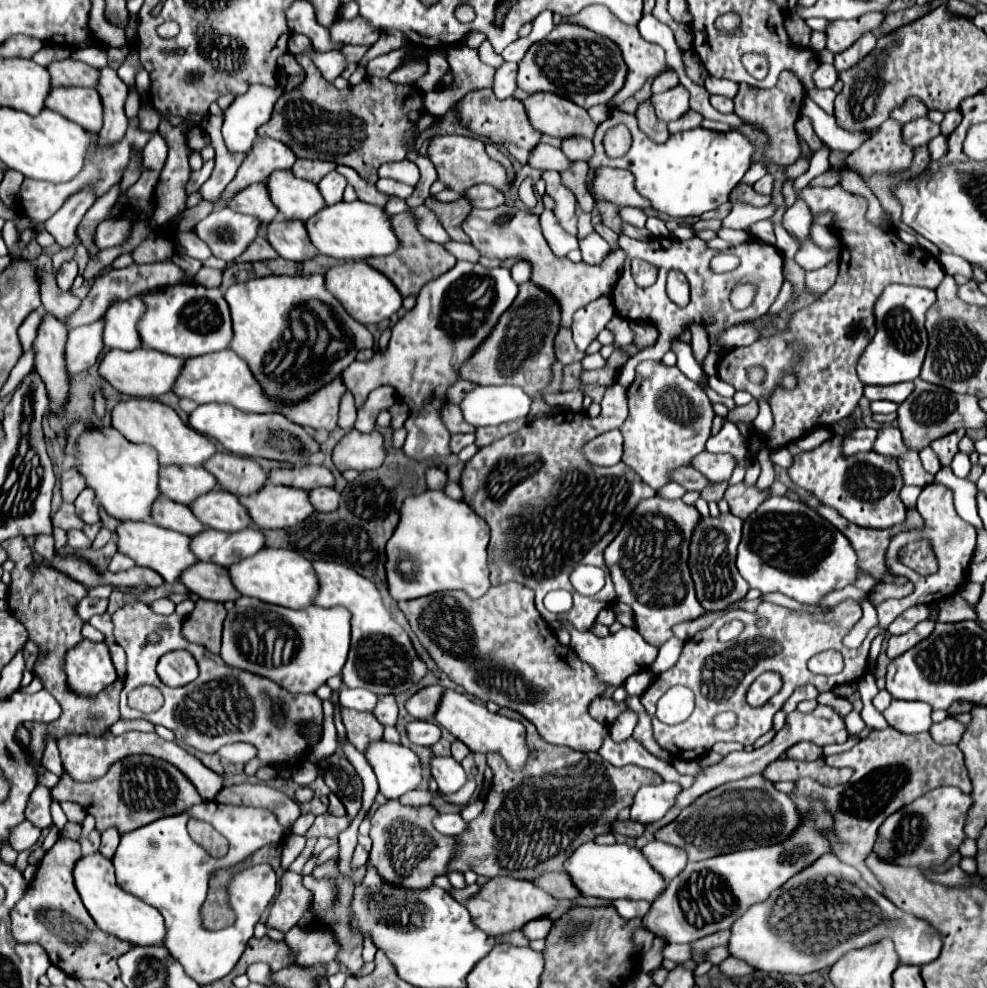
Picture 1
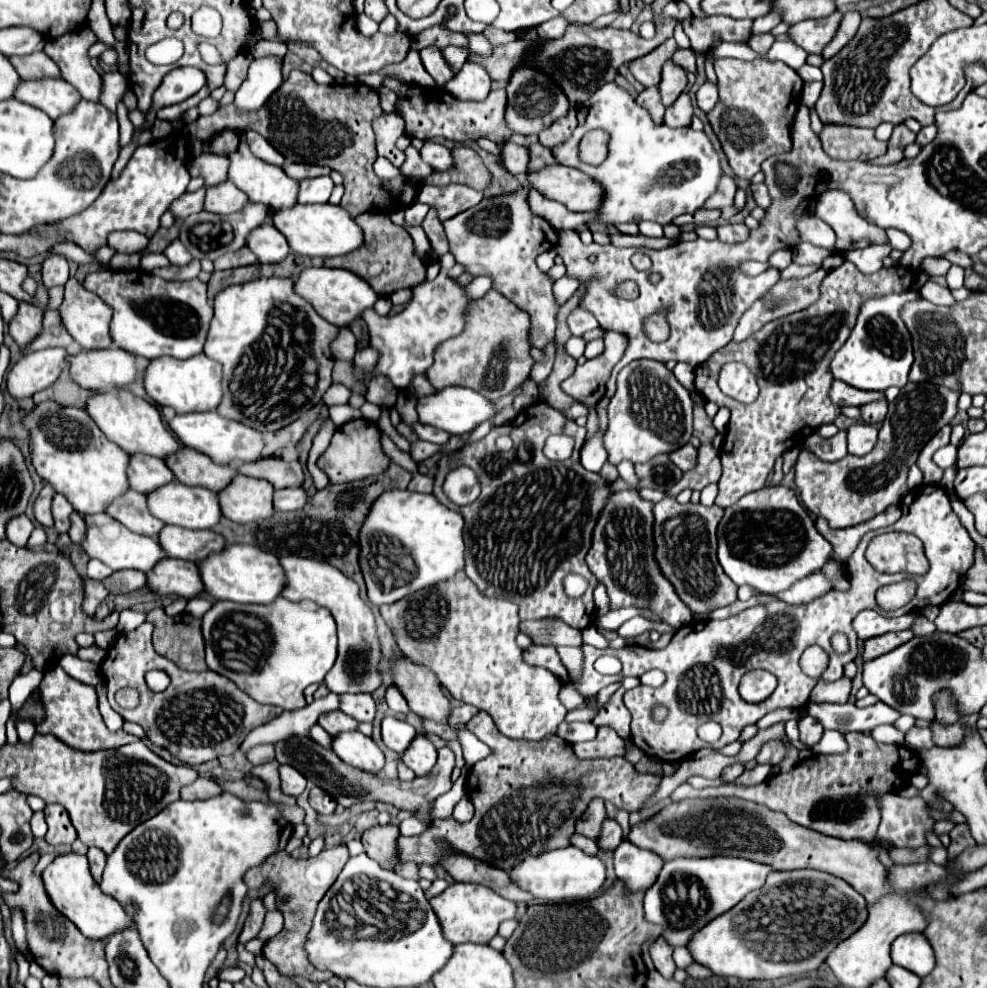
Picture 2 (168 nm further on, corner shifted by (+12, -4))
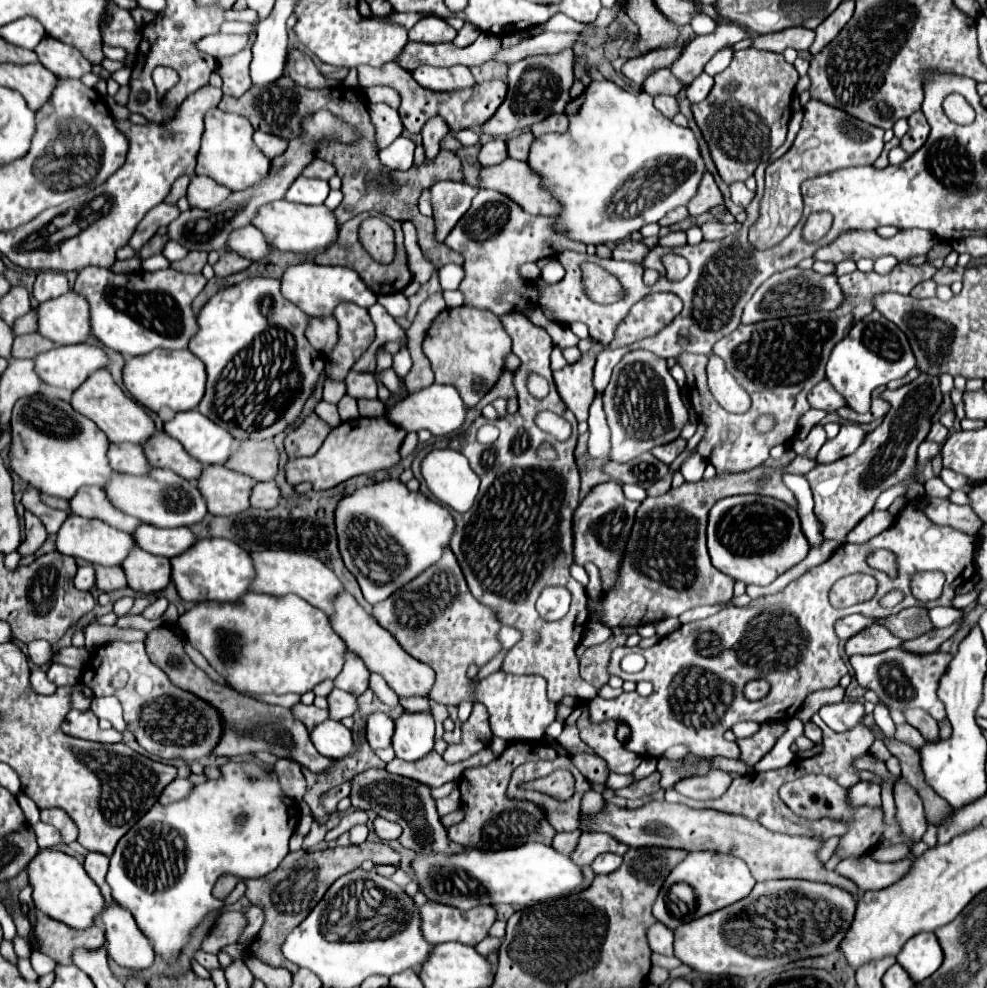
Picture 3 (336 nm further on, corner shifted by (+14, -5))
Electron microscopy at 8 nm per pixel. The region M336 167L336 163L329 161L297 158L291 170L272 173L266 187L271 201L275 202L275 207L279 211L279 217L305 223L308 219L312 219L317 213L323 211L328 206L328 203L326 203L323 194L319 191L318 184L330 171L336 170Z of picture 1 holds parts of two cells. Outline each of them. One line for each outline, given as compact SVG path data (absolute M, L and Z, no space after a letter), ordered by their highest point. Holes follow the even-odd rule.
M297 158L290 171L292 171L292 175L295 175L299 179L319 184L325 175L328 175L330 171L336 170L336 167L336 163L329 161Z
M290 170L272 173L266 187L279 217L287 220L305 223L328 206L318 184L299 179Z

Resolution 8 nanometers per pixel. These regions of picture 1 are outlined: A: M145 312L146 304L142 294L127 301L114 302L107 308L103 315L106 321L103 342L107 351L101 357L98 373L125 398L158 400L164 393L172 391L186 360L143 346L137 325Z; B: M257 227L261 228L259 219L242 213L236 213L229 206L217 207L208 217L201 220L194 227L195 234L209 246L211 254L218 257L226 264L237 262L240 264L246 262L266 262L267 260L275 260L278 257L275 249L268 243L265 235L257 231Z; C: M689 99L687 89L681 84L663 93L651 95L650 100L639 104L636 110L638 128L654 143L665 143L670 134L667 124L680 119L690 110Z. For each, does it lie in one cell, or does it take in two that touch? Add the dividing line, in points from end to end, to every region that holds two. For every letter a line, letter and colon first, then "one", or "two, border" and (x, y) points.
A: two, border (143, 346), (133, 350), (120, 348), (110, 348), (107, 350)
B: two, border (260, 234), (234, 259), (235, 261)
C: two, border (650, 100), (654, 114), (666, 124)

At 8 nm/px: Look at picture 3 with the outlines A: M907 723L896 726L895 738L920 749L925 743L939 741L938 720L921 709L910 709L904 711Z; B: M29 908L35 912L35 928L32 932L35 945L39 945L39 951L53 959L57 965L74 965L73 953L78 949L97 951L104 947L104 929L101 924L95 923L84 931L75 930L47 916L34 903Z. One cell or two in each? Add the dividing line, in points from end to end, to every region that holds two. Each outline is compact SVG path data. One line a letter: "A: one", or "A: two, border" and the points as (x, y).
A: two, border (907, 723), (910, 723), (926, 742)
B: one

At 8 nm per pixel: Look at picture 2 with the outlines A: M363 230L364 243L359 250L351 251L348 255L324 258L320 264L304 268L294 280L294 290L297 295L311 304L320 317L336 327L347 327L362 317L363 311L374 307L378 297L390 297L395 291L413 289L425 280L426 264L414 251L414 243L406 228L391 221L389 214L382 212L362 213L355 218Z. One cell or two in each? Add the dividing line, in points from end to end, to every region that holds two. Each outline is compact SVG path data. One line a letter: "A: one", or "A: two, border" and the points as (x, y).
A: two, border (320, 264), (351, 270), (361, 277), (378, 296)

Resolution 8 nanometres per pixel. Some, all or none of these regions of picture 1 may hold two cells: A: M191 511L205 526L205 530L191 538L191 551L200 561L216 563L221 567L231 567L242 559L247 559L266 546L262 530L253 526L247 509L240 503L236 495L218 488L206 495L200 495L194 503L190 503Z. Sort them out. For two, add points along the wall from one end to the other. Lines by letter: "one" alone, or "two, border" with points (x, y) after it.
A: two, border (253, 526), (235, 532), (227, 532), (210, 527), (205, 528)

